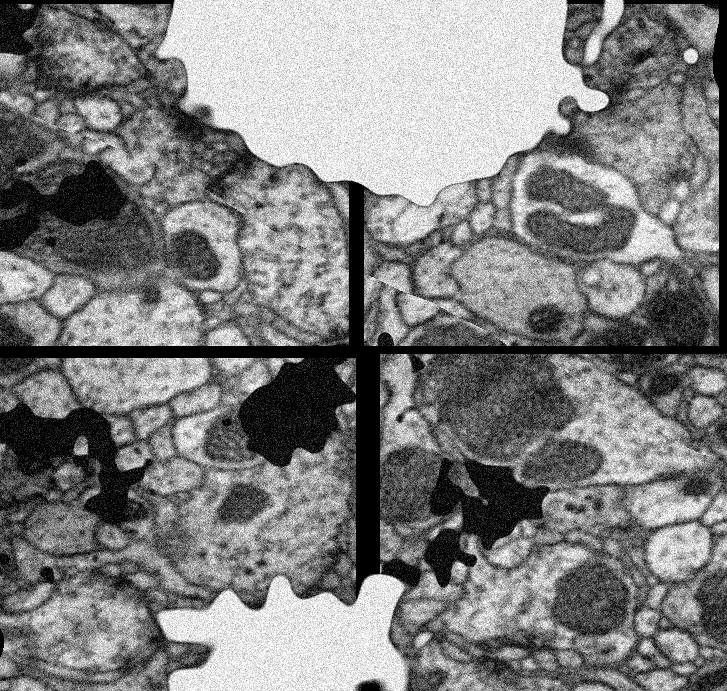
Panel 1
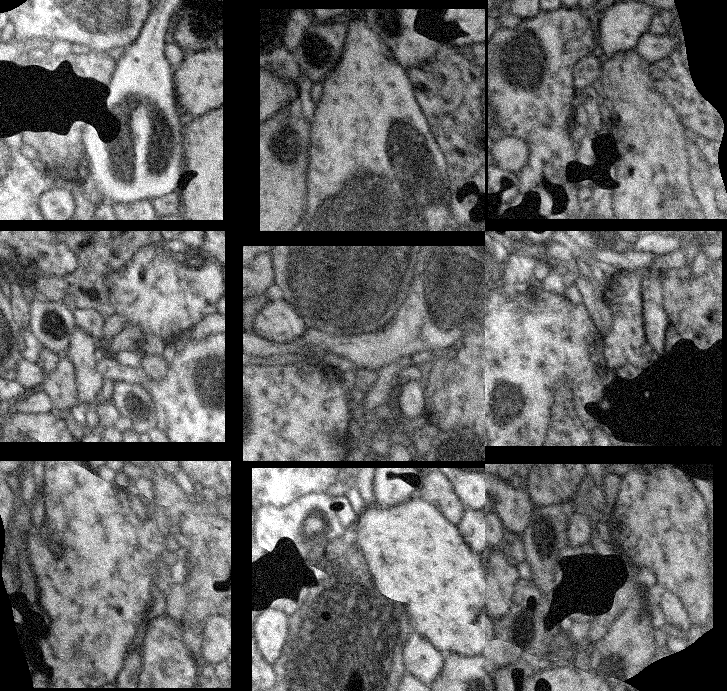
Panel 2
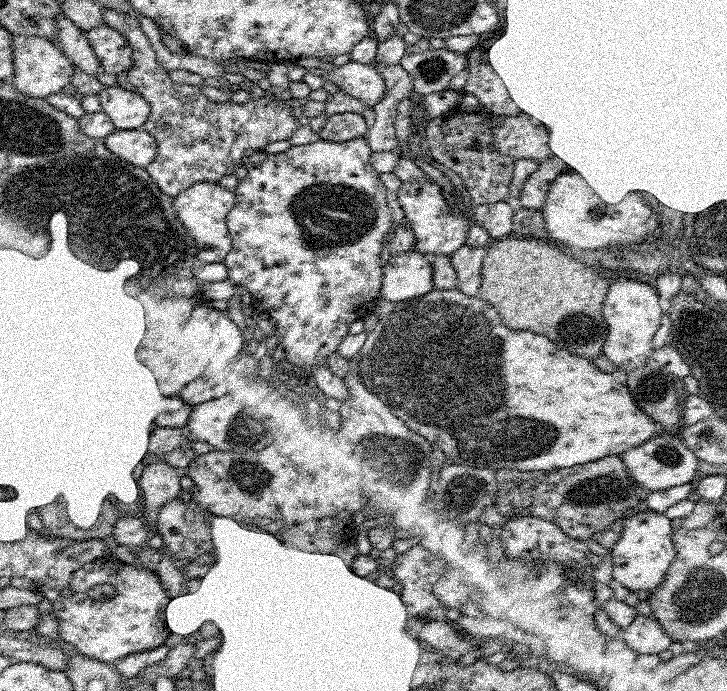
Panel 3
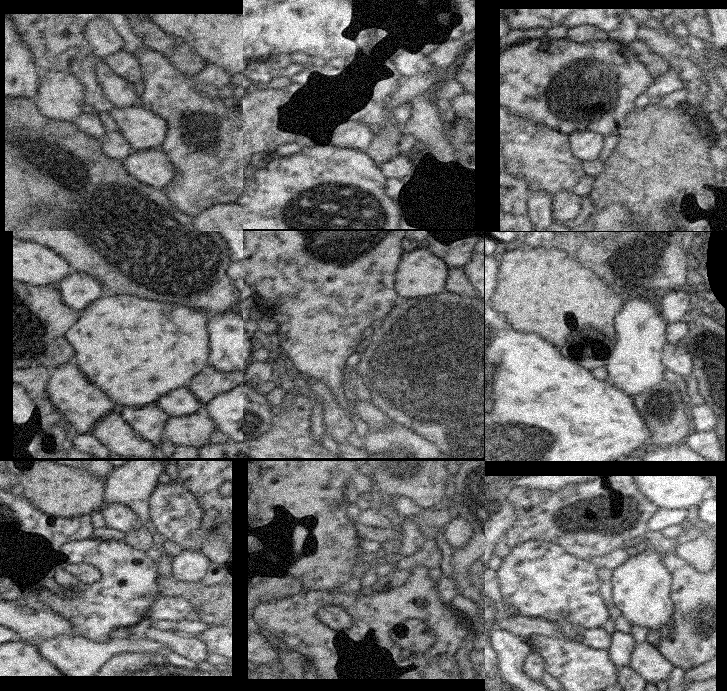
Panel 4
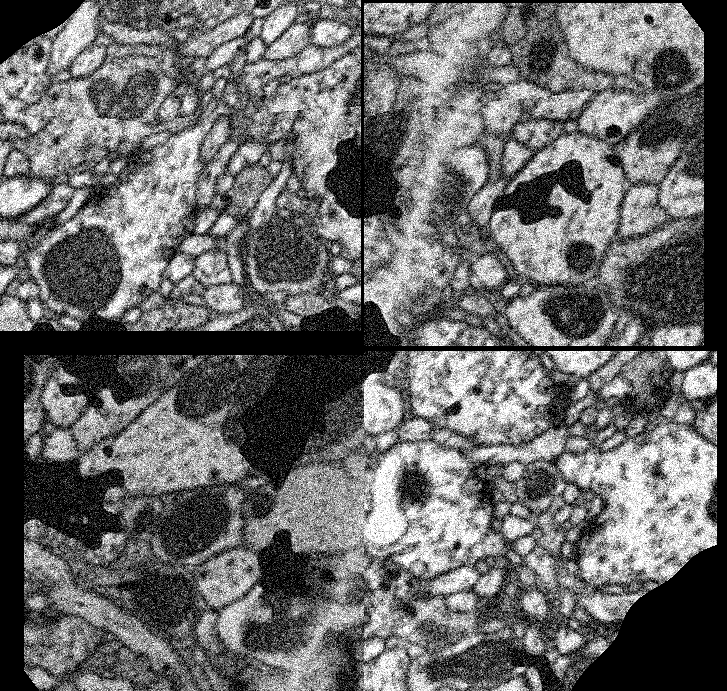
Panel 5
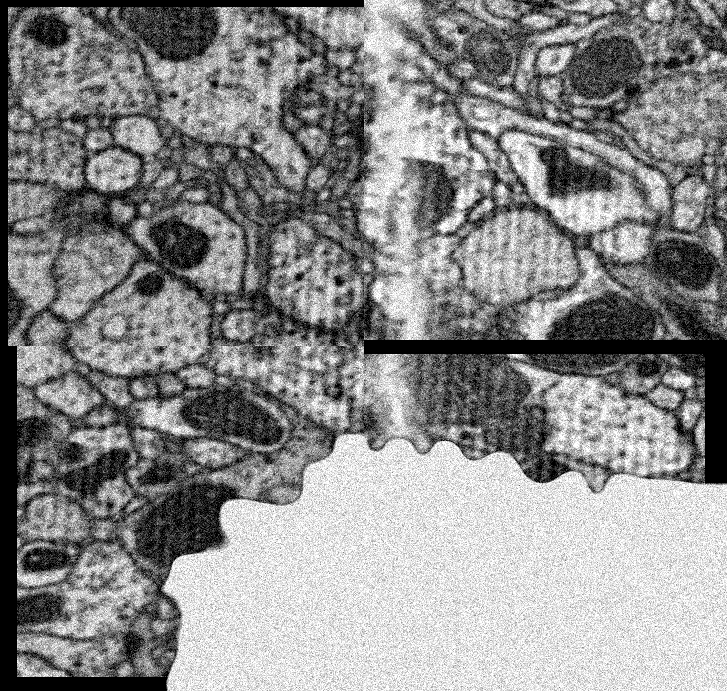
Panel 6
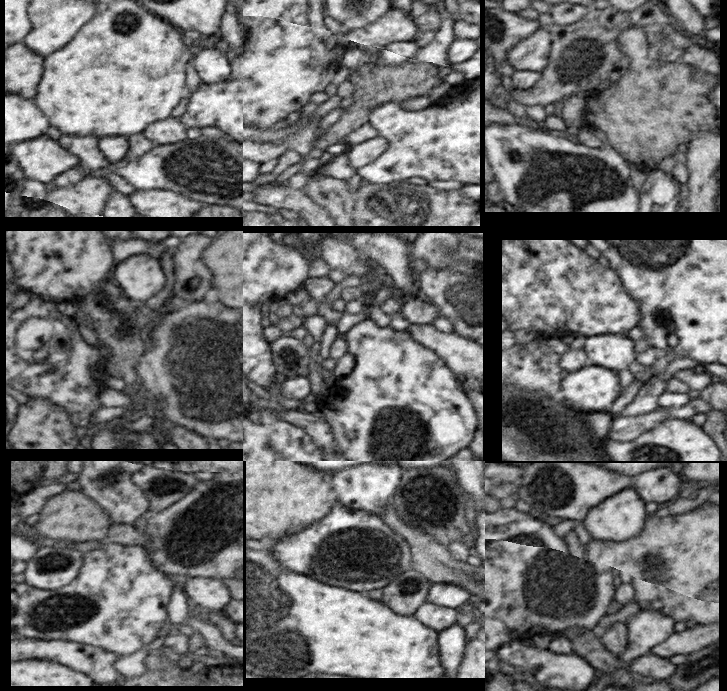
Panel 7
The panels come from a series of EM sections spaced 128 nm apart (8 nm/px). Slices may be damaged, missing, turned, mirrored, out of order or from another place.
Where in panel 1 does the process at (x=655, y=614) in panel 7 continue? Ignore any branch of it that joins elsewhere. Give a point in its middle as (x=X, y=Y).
(x=679, y=646)

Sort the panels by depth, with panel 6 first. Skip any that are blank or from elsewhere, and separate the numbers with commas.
6, 7, 5, 1, 2, 3, 4

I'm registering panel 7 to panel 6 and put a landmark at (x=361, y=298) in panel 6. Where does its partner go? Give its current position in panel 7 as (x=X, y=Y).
(x=94, y=264)

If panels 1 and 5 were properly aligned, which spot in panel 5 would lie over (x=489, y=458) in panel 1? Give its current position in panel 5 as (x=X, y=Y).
(x=243, y=320)

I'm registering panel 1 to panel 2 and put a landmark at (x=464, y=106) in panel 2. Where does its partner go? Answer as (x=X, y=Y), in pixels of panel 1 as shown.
(x=595, y=528)

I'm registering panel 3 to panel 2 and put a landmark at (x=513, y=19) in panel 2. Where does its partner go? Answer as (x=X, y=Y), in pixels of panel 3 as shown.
(x=601, y=586)

